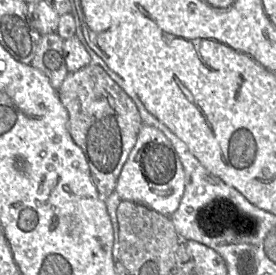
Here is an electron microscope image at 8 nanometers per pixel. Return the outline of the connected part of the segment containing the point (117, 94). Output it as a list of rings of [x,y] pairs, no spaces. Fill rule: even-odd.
[[[94,63],[68,72],[58,96],[68,111],[68,131],[82,149],[92,181],[105,200],[115,190],[123,165],[137,141],[142,126],[138,108],[105,70]]]

